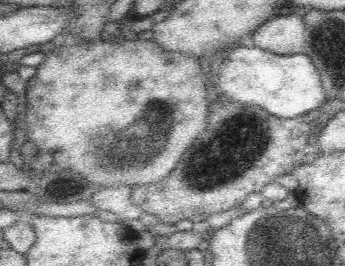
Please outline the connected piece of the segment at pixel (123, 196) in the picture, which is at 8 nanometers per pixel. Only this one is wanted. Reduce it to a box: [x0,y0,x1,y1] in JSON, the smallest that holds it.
[91,184,142,221]

